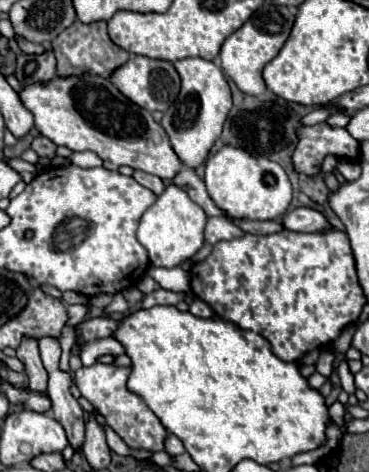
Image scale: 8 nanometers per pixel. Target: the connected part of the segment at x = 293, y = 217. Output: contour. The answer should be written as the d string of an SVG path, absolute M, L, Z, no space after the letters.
M295 208L283 216L281 224L285 230L293 232L321 232L329 226L325 216L313 208Z

